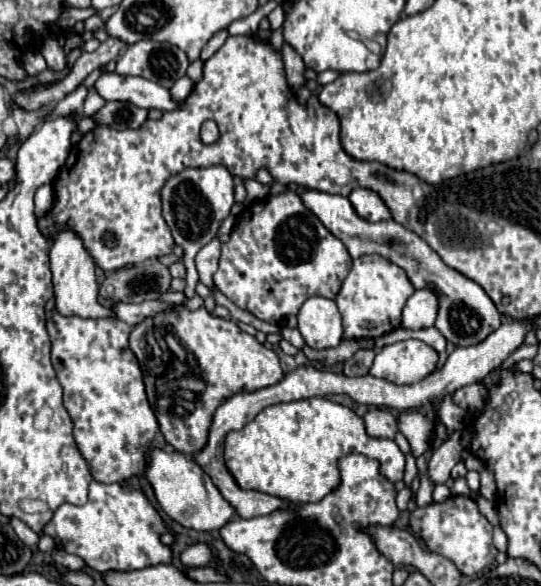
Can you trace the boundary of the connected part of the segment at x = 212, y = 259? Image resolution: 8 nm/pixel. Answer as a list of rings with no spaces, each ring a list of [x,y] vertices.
[[[213,239],[211,243],[207,243],[207,247],[203,247],[199,251],[199,255],[195,257],[195,265],[197,265],[197,271],[199,271],[199,279],[207,287],[213,285],[213,273],[217,271],[219,257],[221,257],[221,243],[217,239]]]

